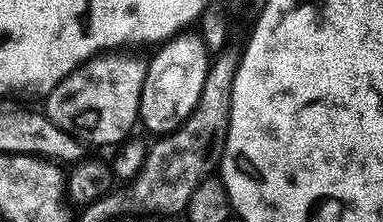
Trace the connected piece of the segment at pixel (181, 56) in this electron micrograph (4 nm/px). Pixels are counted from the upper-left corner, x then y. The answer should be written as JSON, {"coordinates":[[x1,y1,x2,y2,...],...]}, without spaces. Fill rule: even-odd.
{"coordinates":[[180,32,162,43,155,56,149,60,147,80,139,110,142,125,151,130,170,132,182,125,197,108,205,88,206,76,213,61,207,44,198,33]]}

